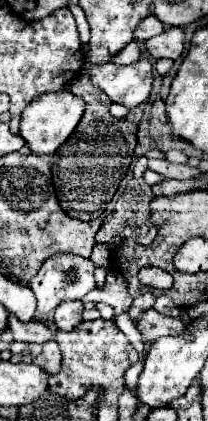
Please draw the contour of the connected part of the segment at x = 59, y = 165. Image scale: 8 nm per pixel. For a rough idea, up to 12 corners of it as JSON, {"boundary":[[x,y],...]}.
{"boundary":[[88,77],[76,131],[50,157],[60,207],[106,211],[134,157],[138,125],[110,115]]}

